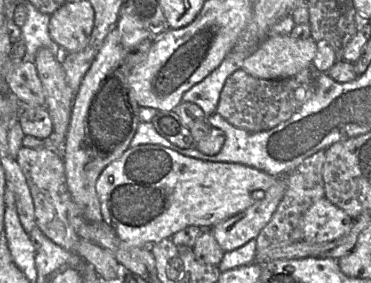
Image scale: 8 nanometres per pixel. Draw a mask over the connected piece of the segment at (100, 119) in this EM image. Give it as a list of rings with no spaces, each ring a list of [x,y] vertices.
[[[115,26],[105,38],[74,96],[70,124],[63,144],[64,168],[72,201],[81,206],[91,221],[103,221],[96,181],[106,166],[130,148],[140,122],[140,106],[131,96],[128,77],[134,68],[146,60],[153,42],[148,38],[134,47],[126,47],[120,42],[120,34]]]

